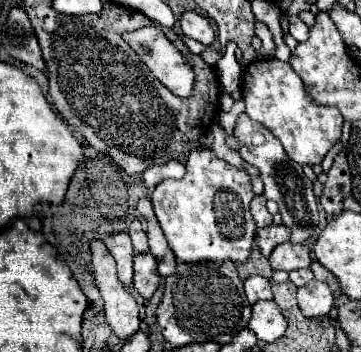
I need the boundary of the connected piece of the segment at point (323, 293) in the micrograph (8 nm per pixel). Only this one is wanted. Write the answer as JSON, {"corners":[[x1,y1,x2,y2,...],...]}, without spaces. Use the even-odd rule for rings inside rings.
{"corners":[[312,280,306,286,298,288,298,306,304,312,304,316,310,316,310,318,326,316,334,306,330,286,326,282]]}

